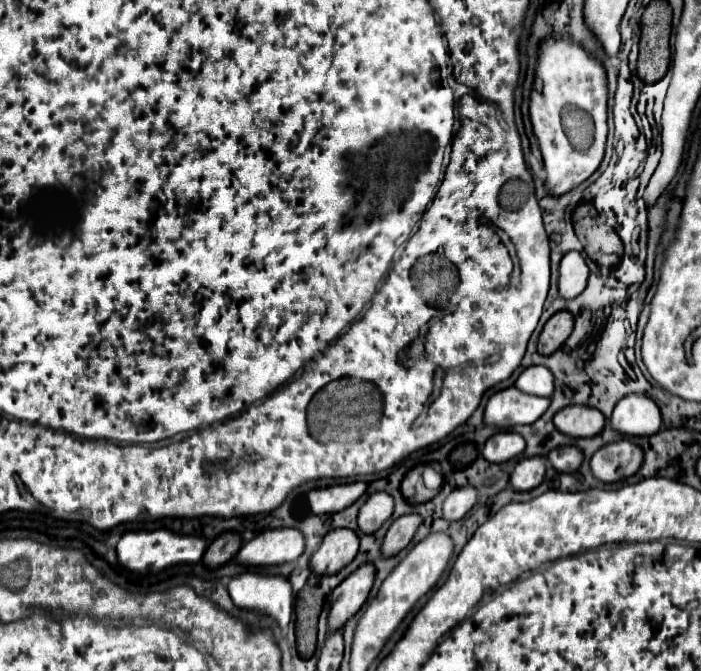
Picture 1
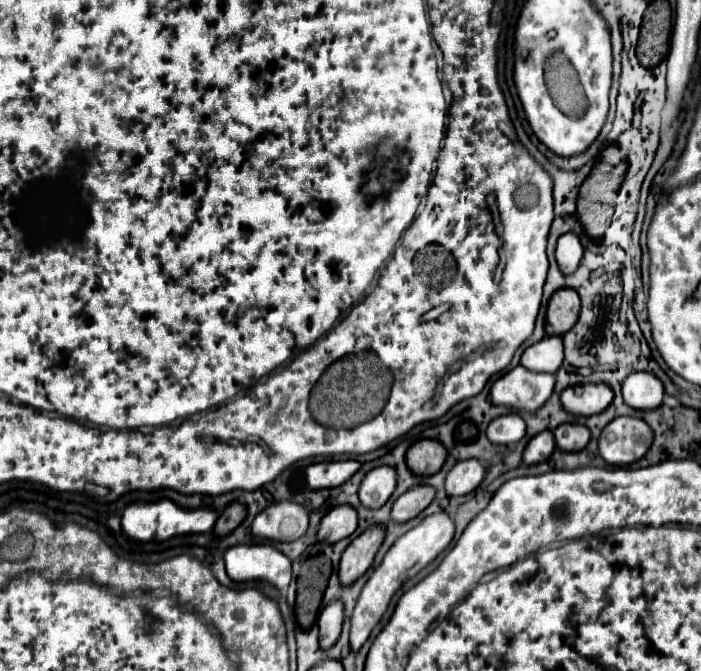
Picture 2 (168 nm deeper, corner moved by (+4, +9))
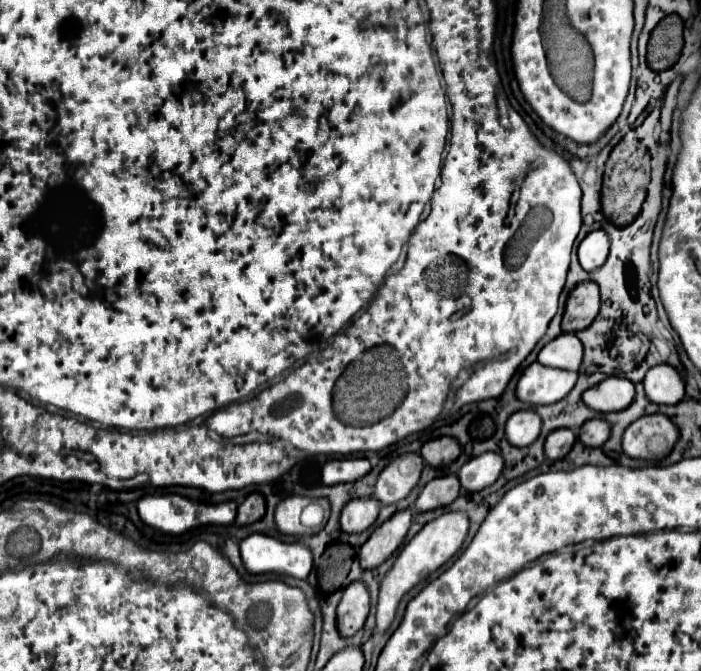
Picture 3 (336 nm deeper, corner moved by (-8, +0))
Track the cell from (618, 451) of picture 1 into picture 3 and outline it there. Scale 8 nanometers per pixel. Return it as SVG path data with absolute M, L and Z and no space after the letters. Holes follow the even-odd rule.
M654 413L648 417L636 419L624 433L622 447L624 453L634 459L664 459L674 443L678 441L678 429L672 425L670 417Z

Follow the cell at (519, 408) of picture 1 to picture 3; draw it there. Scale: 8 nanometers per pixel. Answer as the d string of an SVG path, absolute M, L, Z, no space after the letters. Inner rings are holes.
M534 361L530 367L524 369L516 387L516 395L520 401L532 405L556 403L568 395L576 379L578 379L576 371L552 369Z

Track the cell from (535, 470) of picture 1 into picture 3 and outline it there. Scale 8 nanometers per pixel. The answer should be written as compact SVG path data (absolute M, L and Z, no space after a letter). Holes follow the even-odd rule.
M556 429L546 437L544 451L548 459L556 461L556 459L562 459L572 449L574 441L576 441L576 435L570 429Z

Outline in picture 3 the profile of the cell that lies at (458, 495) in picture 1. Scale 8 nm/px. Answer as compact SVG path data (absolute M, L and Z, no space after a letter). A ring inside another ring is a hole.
M482 453L480 457L472 457L460 469L458 477L466 491L480 491L492 485L504 467L504 459L500 453Z

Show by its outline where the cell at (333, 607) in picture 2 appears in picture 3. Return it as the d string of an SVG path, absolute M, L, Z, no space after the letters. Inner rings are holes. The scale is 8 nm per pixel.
M352 581L340 599L338 605L338 629L344 637L354 635L358 629L362 629L366 617L370 611L370 593L364 585L364 581Z

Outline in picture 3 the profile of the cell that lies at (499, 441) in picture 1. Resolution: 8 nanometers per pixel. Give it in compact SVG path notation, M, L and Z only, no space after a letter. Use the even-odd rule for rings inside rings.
M516 411L510 415L506 423L506 439L512 441L514 447L526 447L536 441L540 435L542 419L534 411Z

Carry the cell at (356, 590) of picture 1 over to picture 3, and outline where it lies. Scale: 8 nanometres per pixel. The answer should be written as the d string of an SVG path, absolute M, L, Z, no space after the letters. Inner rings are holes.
M412 509L396 511L388 521L384 521L360 547L360 565L364 569L374 569L384 563L404 541L412 523Z

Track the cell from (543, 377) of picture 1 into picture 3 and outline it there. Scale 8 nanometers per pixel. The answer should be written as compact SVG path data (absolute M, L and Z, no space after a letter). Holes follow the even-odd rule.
M562 333L542 347L538 361L546 367L578 371L582 363L582 343L574 333Z

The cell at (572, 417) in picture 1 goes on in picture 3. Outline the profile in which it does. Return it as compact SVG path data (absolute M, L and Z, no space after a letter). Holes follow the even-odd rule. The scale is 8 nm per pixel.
M608 377L582 395L584 403L596 411L620 411L634 399L634 383L626 377Z

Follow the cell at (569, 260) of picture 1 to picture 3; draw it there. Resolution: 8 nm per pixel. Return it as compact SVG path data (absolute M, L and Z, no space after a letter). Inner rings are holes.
M596 229L586 235L586 239L578 247L578 259L582 269L594 271L600 269L610 253L610 239L602 229Z

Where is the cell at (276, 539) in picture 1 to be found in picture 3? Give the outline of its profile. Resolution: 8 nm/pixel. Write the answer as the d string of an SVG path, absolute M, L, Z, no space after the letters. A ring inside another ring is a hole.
M290 495L286 499L282 499L276 507L276 527L280 533L286 533L286 535L312 535L312 533L318 533L324 523L320 527L304 527L300 523L300 513L306 505L310 503L320 503L326 513L328 513L328 499L320 497L320 499L312 499L312 497L304 497L304 495Z

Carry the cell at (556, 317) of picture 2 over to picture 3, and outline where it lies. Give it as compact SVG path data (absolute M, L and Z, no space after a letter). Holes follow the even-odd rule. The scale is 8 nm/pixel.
M582 281L576 285L566 301L566 313L562 319L562 331L576 333L586 329L600 311L600 289L594 281Z

